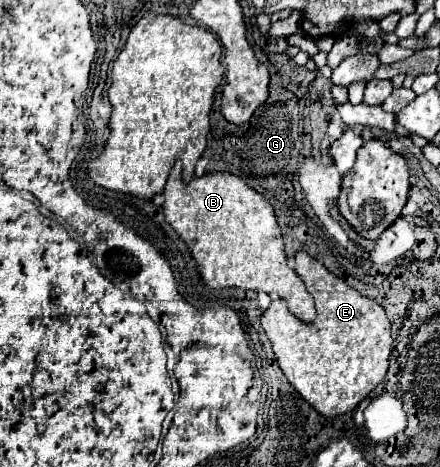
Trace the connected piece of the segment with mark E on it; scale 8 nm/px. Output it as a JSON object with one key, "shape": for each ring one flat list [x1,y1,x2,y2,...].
{"shape":[[306,251,296,253,294,269,306,281,316,301,316,319,304,323,290,315,286,303,272,301,262,313,262,329,272,343,276,361,286,379,316,411,326,417,350,413,370,395,388,371,388,357,392,351,390,321,382,305,348,287]]}

